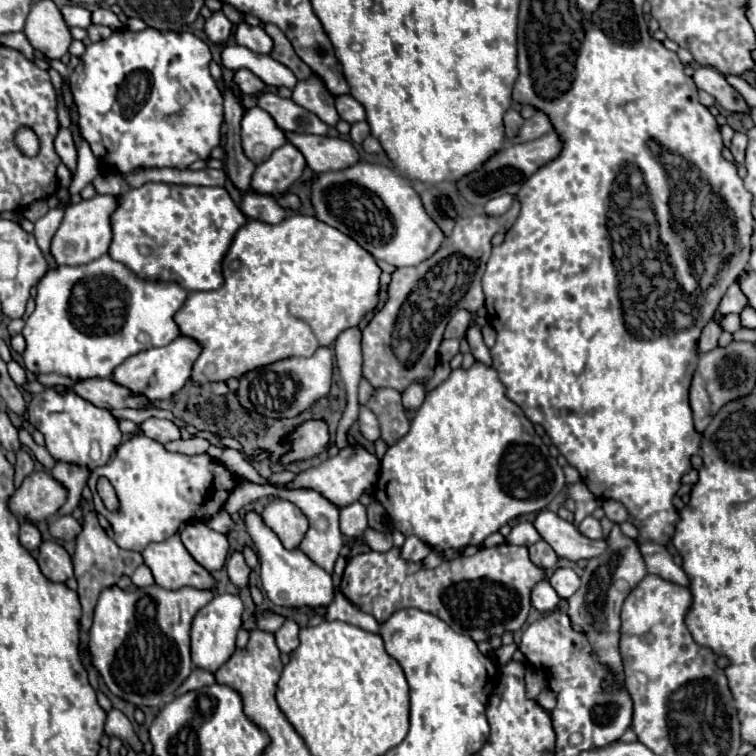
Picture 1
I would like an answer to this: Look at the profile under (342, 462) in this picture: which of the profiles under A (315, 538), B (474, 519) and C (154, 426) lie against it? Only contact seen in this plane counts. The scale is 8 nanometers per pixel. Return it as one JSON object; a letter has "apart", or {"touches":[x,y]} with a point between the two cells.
{"A":{"touches":[317,492]},"B":{"touches":[378,475]},"C":"apart"}

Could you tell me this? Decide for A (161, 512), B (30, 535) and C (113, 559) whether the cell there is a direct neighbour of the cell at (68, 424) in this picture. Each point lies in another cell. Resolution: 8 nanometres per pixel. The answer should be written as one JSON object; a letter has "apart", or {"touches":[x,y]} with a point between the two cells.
{"A":{"touches":[110,457]},"B":"apart","C":"apart"}

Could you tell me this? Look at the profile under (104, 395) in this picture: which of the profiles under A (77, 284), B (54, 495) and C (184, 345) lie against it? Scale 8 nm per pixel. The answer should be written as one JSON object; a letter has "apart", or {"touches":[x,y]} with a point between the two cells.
{"A":{"touches":[89,377]},"B":"apart","C":{"touches":[129,389]}}

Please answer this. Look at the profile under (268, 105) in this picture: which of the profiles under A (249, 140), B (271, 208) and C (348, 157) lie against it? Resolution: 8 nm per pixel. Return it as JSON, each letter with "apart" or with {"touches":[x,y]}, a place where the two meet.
{"A":{"touches":[271,117]},"B":"apart","C":{"touches":[307,133]}}

